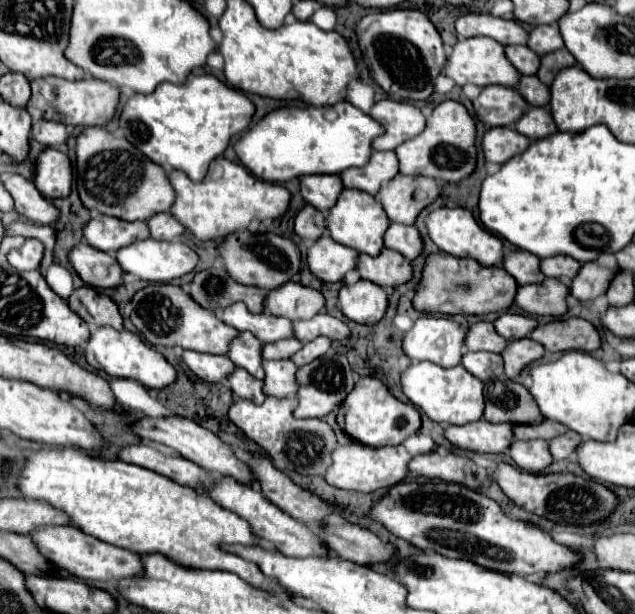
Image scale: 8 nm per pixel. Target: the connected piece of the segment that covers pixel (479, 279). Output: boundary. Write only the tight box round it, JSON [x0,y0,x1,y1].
[414,254,516,316]

